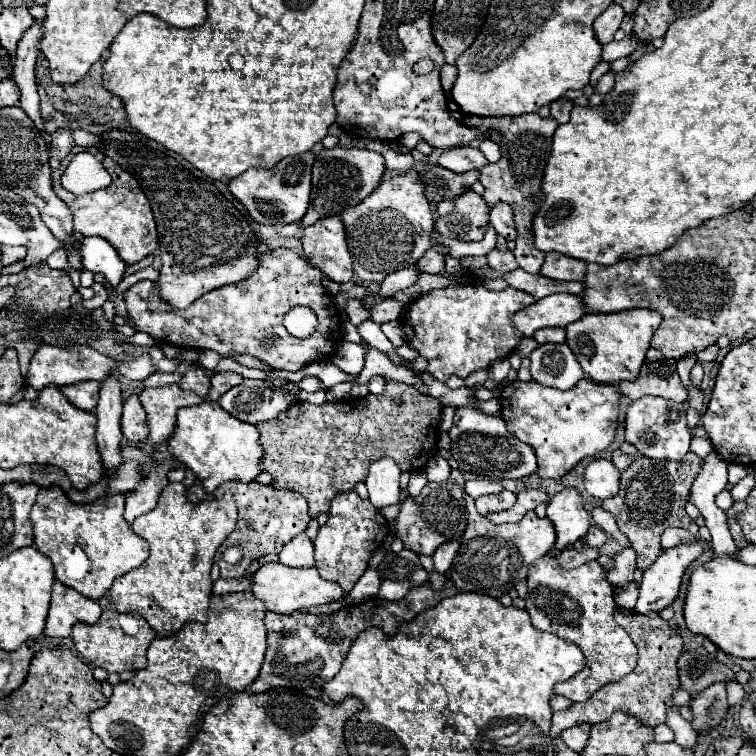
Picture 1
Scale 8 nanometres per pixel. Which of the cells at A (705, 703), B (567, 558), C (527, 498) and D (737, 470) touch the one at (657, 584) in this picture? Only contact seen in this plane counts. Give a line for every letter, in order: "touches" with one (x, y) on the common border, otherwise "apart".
A: apart
B: apart
C: apart
D: apart

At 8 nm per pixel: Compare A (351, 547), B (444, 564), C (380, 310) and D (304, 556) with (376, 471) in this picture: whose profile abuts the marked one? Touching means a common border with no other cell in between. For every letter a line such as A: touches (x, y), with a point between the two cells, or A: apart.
A: touches (372, 505)
B: apart
C: apart
D: apart

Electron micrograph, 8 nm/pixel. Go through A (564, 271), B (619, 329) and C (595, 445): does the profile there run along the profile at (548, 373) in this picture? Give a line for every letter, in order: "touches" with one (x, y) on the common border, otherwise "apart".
A: apart
B: touches (576, 358)
C: touches (555, 387)

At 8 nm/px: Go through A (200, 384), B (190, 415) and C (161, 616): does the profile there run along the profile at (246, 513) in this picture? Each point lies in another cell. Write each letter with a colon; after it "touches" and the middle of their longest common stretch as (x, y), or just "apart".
A: apart
B: touches (222, 483)
C: touches (216, 498)

